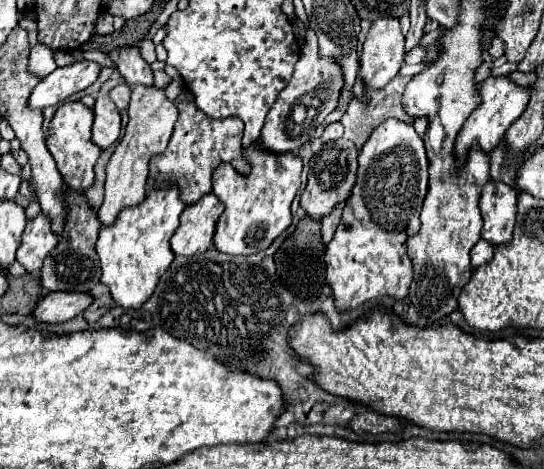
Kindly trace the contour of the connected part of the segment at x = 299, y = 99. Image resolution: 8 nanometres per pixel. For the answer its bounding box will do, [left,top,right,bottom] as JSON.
[259,29,345,153]

